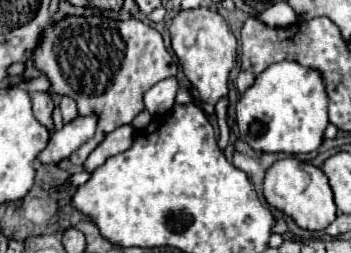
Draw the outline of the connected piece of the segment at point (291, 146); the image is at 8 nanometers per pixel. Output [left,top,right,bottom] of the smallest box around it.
[237,61,329,155]

